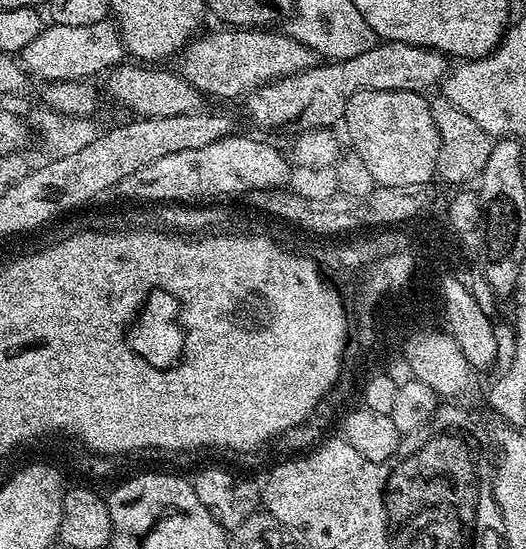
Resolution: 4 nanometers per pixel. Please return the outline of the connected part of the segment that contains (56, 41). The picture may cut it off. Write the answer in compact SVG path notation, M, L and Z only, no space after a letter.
M106 18L91 26L63 26L50 23L42 27L39 35L19 54L19 63L30 77L38 76L41 82L58 80L80 80L96 72L112 70L126 59L125 43L121 40L121 29L112 19Z

